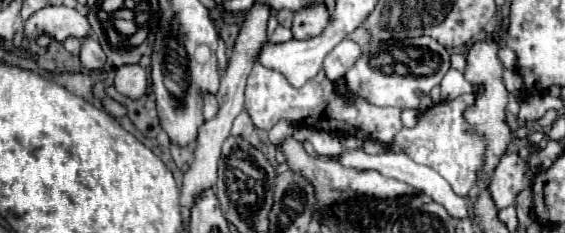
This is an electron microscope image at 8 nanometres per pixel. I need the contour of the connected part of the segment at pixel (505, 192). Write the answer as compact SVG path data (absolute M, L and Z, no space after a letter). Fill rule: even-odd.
M507 153L491 181L491 193L495 199L495 205L499 209L505 209L509 205L515 205L517 195L531 185L531 177L527 171L527 161L519 157L519 153Z

